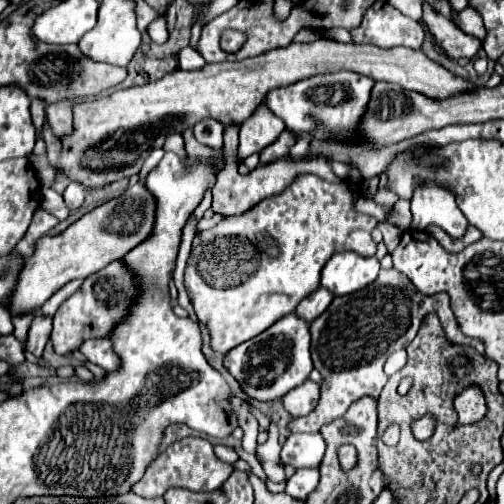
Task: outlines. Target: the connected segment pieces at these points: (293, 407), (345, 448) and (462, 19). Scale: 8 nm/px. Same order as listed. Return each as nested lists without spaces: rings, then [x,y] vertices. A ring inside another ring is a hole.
[[[306,380],[302,382],[300,386],[292,388],[284,398],[282,398],[282,404],[284,408],[294,416],[306,416],[310,414],[316,404],[318,404],[318,398],[320,398],[320,386],[312,380]]]
[[[342,445],[338,449],[338,459],[344,471],[352,469],[357,462],[357,451],[352,445]]]
[[[466,8],[466,10],[458,12],[458,16],[456,16],[456,26],[458,26],[462,32],[466,32],[466,34],[476,36],[478,40],[482,40],[482,38],[486,36],[482,18],[480,18],[480,14],[478,14],[474,8]]]

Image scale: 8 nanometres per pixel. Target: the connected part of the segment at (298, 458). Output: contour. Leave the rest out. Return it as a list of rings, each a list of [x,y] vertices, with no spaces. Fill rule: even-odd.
[[[290,434],[282,446],[282,462],[294,468],[318,466],[324,456],[324,438],[316,434]]]

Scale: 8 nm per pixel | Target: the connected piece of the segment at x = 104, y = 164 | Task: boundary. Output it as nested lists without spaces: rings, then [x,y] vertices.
[[[302,29],[294,37],[294,44],[286,48],[276,48],[268,54],[240,62],[204,64],[200,70],[190,72],[174,70],[156,82],[116,90],[110,96],[86,100],[80,106],[74,106],[74,134],[62,142],[60,170],[52,188],[62,194],[70,180],[84,184],[86,188],[100,188],[122,178],[130,178],[132,174],[140,172],[148,150],[152,152],[156,148],[162,148],[168,132],[172,130],[168,124],[170,120],[180,120],[180,132],[208,116],[216,118],[222,124],[242,124],[260,106],[272,88],[290,86],[314,74],[354,70],[358,74],[374,78],[375,82],[394,82],[406,90],[420,92],[434,100],[446,100],[454,94],[464,94],[478,88],[468,80],[448,72],[424,56],[420,50],[404,46],[386,50],[372,44],[342,44],[320,37],[321,34],[316,30]]]

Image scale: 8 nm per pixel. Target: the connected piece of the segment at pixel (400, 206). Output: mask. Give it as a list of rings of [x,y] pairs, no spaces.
[[[399,199],[395,203],[387,223],[396,226],[399,230],[404,232],[410,228],[411,221],[410,201]]]

